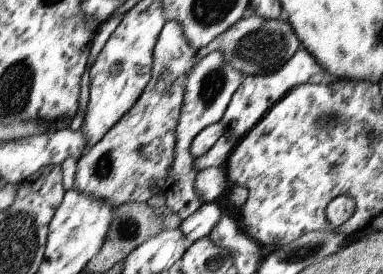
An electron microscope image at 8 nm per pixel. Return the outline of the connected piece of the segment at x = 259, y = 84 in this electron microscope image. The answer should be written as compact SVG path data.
M301 45L299 49L290 57L290 60L283 65L282 68L279 68L276 72L270 74L263 74L263 75L248 75L245 76L243 81L241 82L240 88L232 95L232 100L229 102L223 117L220 119L221 127L223 127L223 131L225 135L228 136L235 136L237 141L239 141L259 120L263 119L264 115L269 111L269 108L276 104L288 91L291 91L294 87L297 87L301 84L312 83L312 84L321 84L321 83L329 83L331 81L339 81L335 80L333 77L329 76L327 72L323 71L322 67L315 61L315 58L305 49L305 46Z

